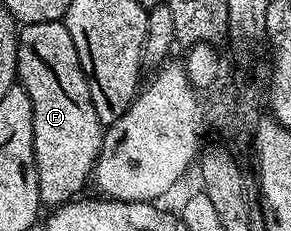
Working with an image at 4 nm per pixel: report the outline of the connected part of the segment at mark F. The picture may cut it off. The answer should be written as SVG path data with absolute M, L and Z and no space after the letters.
M63 21L49 23L33 23L19 29L19 46L17 47L18 84L29 95L33 107L33 143L35 162L37 163L37 187L39 200L44 206L58 207L76 200L79 193L92 180L95 172L95 161L103 150L103 134L105 126L97 119L97 107L93 107L93 99L89 95L89 83L85 71L81 67L81 59L77 55L77 47L73 43L73 35L69 35Z

